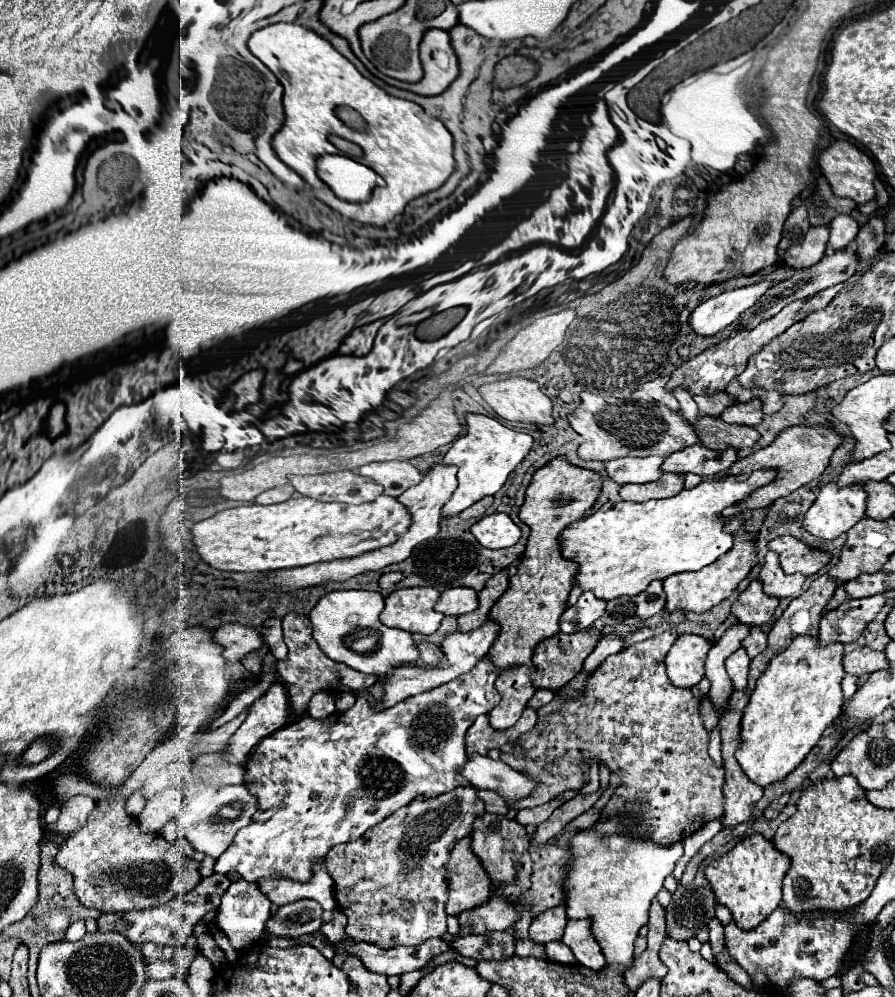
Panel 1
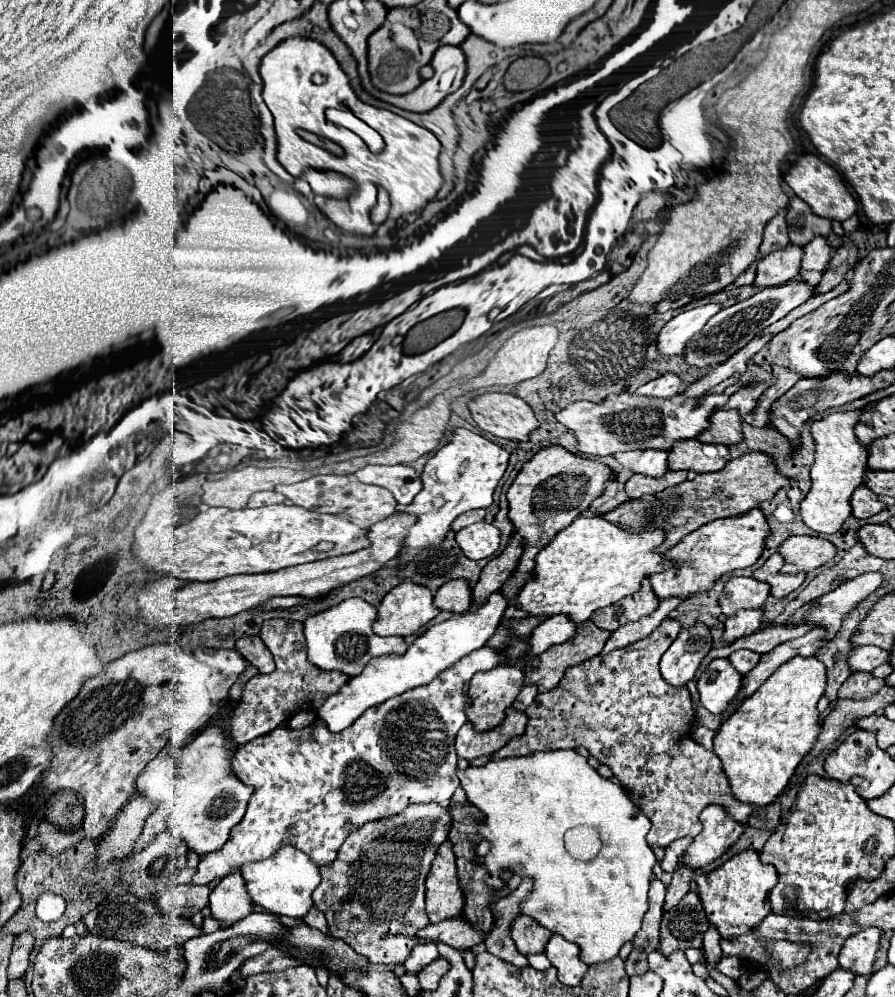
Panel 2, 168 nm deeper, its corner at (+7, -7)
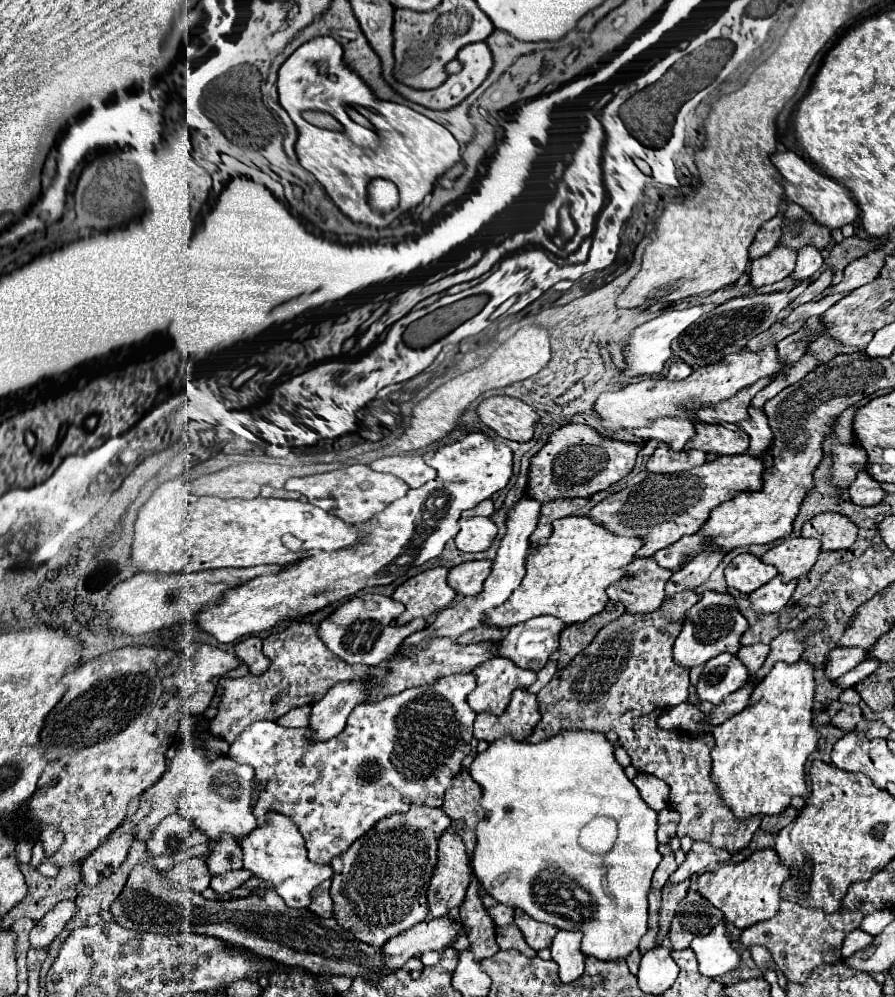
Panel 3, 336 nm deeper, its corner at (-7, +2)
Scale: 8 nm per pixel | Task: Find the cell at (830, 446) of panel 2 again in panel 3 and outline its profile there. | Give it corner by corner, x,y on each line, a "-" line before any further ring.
858,443
850,445
834,445
834,467
830,475
830,483
840,487
840,485
850,485
852,477
864,467
864,449

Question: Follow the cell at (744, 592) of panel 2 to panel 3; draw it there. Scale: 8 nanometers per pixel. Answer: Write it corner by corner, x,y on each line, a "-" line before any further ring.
740,553
740,555
736,555
728,563
728,567
724,569
728,587
734,589
734,591
738,591
738,593
746,593
746,595
752,593
754,589
758,589
760,585
768,583
776,573
778,571
776,571
774,565
762,563
752,553

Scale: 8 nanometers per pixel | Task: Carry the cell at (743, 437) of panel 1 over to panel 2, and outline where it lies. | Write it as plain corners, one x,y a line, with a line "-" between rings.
716,410
710,416
710,422
712,424
702,434
698,434
700,442
732,446
732,444
740,444
744,440
742,420
736,410

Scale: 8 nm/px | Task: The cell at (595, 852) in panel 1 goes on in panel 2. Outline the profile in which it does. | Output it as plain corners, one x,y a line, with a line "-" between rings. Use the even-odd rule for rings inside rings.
574,750
536,752
522,758
490,760
482,768
458,770
458,778
468,800
484,814
480,834
492,844
486,854
488,868
510,868
520,876
530,876
534,888
526,902
522,902
522,914
532,916
544,928
564,936
580,946
580,958
592,966
602,964
618,956
624,942
630,942
642,928
642,918
648,910
648,890
654,876
656,854
646,842
650,820
628,798
622,786
602,778
588,762
-
578,824
594,826
600,832
602,848
590,862
576,862
564,846
564,834

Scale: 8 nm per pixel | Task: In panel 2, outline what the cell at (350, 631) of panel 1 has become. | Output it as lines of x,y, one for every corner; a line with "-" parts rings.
348,598
340,604
318,612
304,622
304,636
308,644
308,660
322,670
338,670
352,676
362,674
372,658
384,654
404,654
406,642
402,638
380,638
372,632
376,608
362,598

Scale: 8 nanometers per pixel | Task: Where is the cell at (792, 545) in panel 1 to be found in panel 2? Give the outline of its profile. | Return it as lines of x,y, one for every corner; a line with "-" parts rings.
790,536
778,546
778,554
784,558
782,574
812,572
828,564
836,552
834,544
820,536

